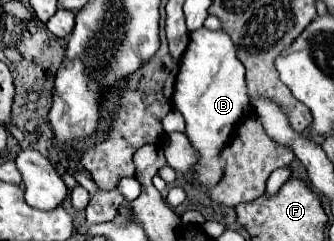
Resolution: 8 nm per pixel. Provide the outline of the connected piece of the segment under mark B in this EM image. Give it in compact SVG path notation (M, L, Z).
M199 28L191 32L191 40L181 56L179 74L175 80L173 106L183 114L187 124L185 134L201 154L199 164L195 164L191 170L193 178L199 178L199 186L203 186L203 190L215 186L223 172L223 162L217 156L231 140L235 124L239 124L249 112L245 68L237 58L235 44L223 30L211 32L207 28Z

